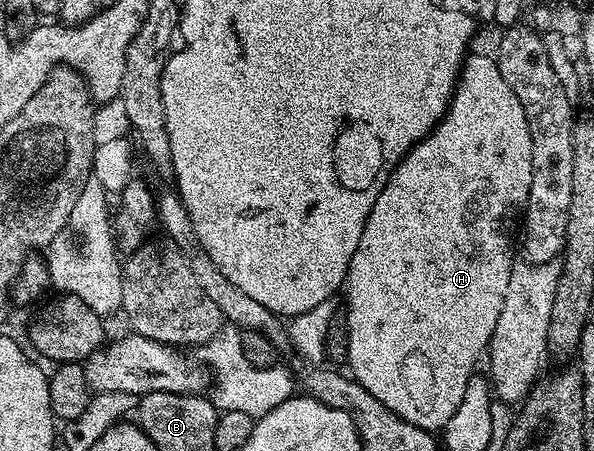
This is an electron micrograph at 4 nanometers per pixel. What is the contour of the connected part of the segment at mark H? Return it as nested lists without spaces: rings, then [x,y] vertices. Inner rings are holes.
[[[469,54],[460,69],[456,91],[452,94],[448,111],[440,118],[440,124],[421,143],[414,144],[408,150],[399,165],[390,173],[382,193],[378,193],[378,201],[374,201],[374,209],[370,209],[370,217],[362,229],[362,241],[358,241],[358,249],[354,249],[354,257],[350,261],[350,269],[342,288],[343,294],[348,294],[347,370],[351,378],[360,383],[362,389],[366,389],[366,393],[378,397],[378,401],[382,401],[386,409],[410,421],[410,425],[418,425],[433,433],[439,432],[450,421],[450,417],[454,417],[458,405],[462,405],[466,385],[477,370],[476,362],[479,359],[481,362],[482,356],[487,352],[488,342],[492,340],[494,333],[494,325],[498,325],[498,313],[502,313],[502,301],[506,301],[506,285],[510,285],[510,273],[514,262],[512,230],[515,227],[517,230],[518,220],[530,197],[531,176],[530,125],[526,125],[522,101],[518,101],[518,97],[514,97],[514,89],[506,85],[506,77],[502,77],[491,54]]]

